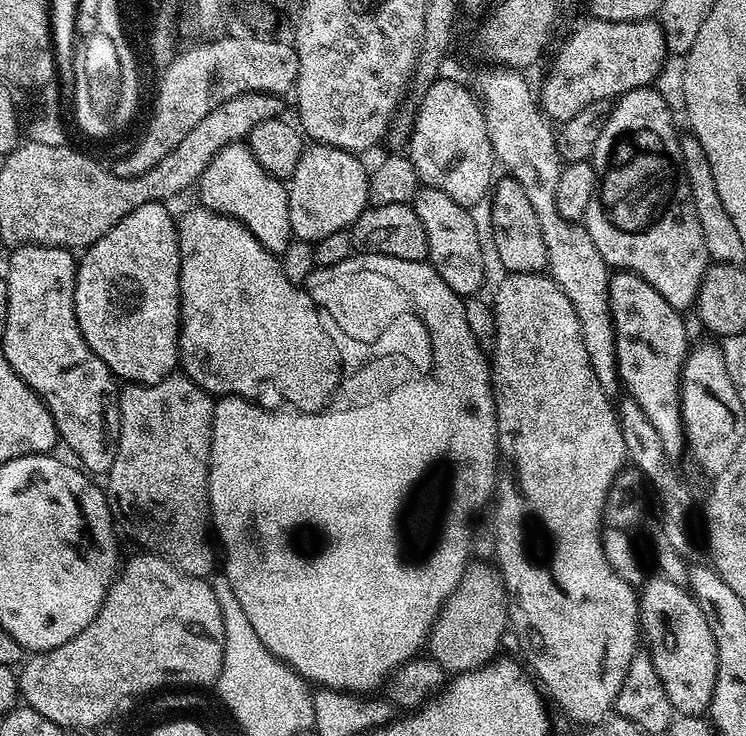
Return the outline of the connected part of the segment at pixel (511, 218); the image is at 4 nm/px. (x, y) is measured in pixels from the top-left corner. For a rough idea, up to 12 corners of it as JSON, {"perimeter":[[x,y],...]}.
{"perimeter":[[495,181],[492,244],[505,273],[544,272],[546,246],[526,190]]}

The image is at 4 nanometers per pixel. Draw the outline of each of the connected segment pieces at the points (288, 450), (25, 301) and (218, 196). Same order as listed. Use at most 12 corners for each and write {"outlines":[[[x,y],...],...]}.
{"outlines":[[[424,260],[306,291],[412,378],[214,403],[210,524],[262,646],[372,694],[497,490],[490,360]],[[13,247],[6,362],[89,473],[116,460],[118,380],[82,338],[77,257]],[[247,143],[214,154],[199,203],[277,258],[294,239],[288,189]]]}

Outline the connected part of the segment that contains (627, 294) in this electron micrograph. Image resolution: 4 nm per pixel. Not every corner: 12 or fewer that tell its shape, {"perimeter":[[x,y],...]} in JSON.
{"perimeter":[[632,272],[608,278],[616,372],[683,457],[681,309]]}

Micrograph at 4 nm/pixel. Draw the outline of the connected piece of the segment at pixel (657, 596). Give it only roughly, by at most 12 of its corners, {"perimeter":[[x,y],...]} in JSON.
{"perimeter":[[641,587],[641,635],[673,711],[703,715],[717,682],[695,597]]}

